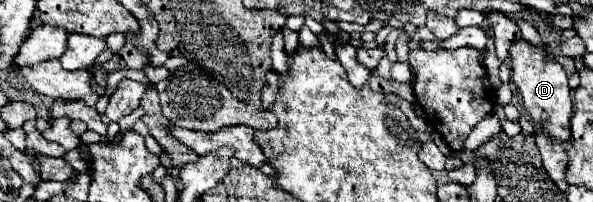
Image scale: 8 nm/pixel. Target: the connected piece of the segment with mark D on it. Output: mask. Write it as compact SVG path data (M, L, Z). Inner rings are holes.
M524 40L510 46L510 66L512 66L512 80L518 86L524 108L532 116L536 128L540 132L546 132L548 138L554 138L556 142L570 142L570 118L572 118L572 98L568 88L568 76L564 68L554 62L554 54L548 48L534 48L526 44Z

